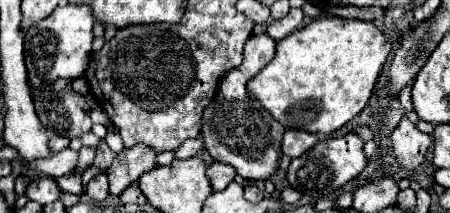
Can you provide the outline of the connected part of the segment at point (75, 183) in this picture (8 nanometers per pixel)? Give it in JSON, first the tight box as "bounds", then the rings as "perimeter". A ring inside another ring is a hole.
{"bounds":[57,171,83,197],"perimeter":[[[73,171],[73,173],[69,173],[57,178],[57,183],[59,183],[59,187],[61,187],[64,192],[73,193],[73,195],[81,197],[81,195],[83,195],[83,185],[81,177],[82,173]]]}

